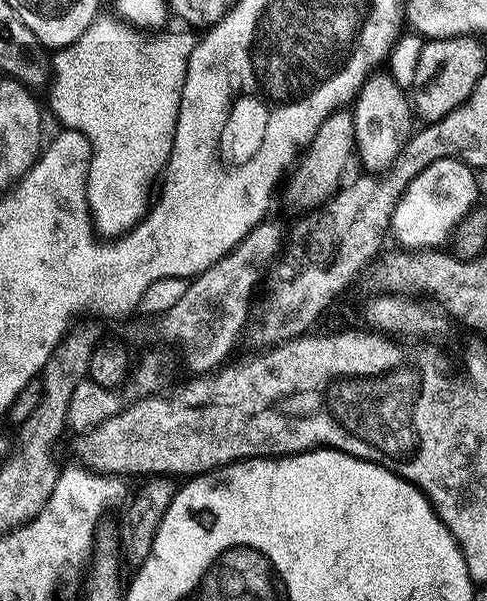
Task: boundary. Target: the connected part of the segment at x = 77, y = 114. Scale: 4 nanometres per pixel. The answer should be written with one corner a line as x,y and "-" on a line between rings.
96,17
95,22
89,24
89,28
74,44
54,51
51,58
53,77
49,91
51,90
51,110
60,122
58,125
81,132
91,145
91,163
88,166
86,163
85,166
90,221
95,223
100,235
118,236
126,234
143,219
152,197
151,185
154,182
156,185
167,161
172,157
181,88
185,84
185,72
197,38
191,34
165,34
161,38
142,36
116,17
103,17

